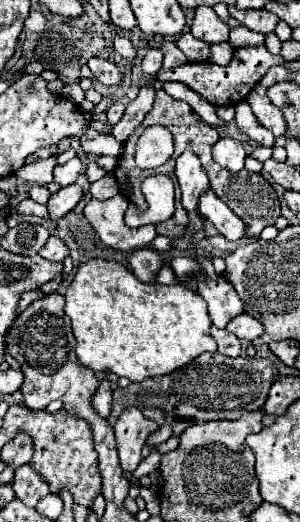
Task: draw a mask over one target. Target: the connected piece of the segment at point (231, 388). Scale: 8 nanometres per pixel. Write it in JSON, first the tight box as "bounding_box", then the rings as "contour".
{"bounding_box":[107,353,277,435],"contour":[[[203,353],[185,367],[163,375],[151,377],[141,383],[131,383],[127,387],[117,387],[113,391],[113,407],[107,423],[113,425],[123,407],[135,405],[145,417],[157,421],[159,425],[169,423],[175,435],[181,435],[187,425],[207,423],[217,419],[239,419],[241,413],[251,413],[263,407],[269,389],[277,379],[277,367],[271,359],[257,357],[225,357],[219,353]]]}

